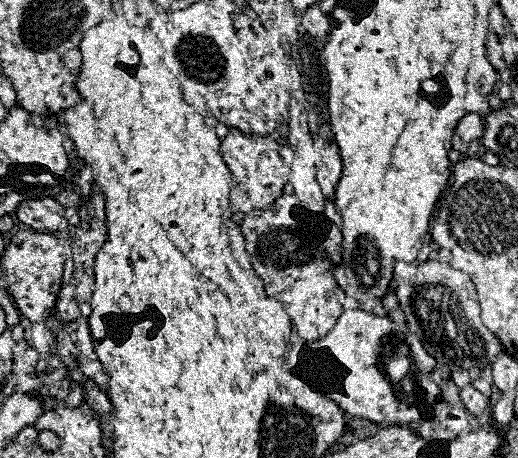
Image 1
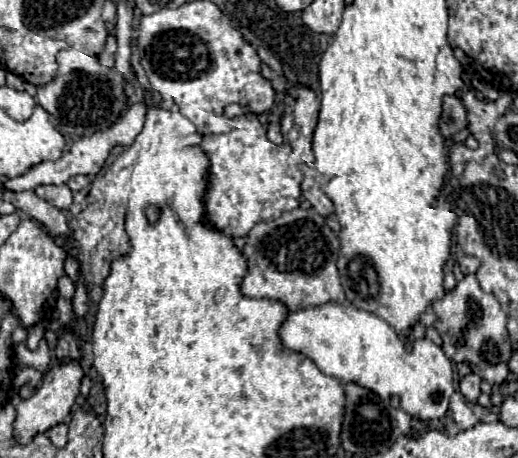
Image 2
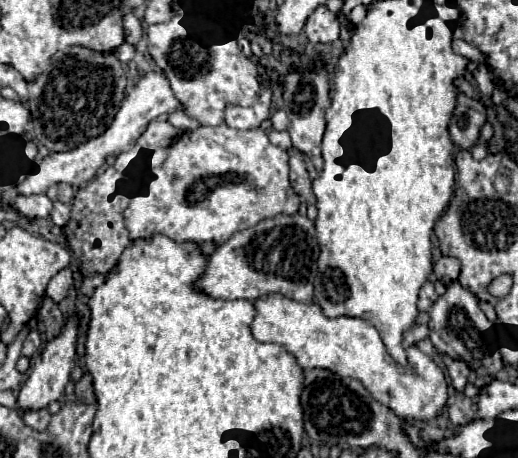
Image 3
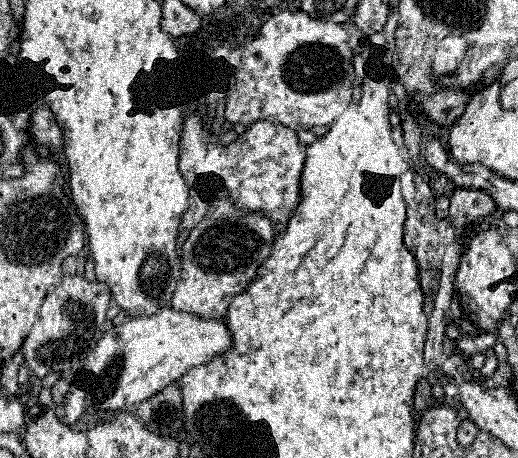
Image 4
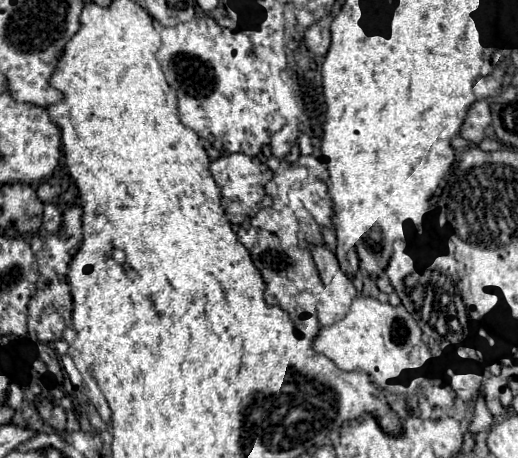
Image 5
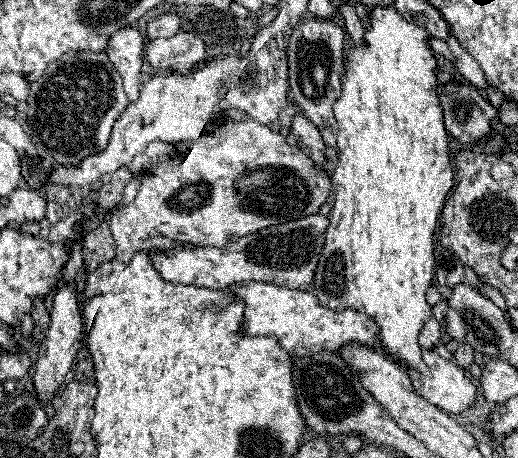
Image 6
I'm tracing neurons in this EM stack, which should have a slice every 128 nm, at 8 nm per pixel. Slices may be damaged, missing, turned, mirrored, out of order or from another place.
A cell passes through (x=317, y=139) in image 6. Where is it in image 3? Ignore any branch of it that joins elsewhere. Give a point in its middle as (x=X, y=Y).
(x=300, y=178)

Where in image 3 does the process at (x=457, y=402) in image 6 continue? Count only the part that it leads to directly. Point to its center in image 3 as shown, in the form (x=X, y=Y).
(x=352, y=348)

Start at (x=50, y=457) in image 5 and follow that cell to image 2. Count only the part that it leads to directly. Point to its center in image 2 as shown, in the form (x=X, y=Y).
(x=58, y=434)

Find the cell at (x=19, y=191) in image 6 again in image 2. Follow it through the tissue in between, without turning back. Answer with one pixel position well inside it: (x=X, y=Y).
(x=61, y=197)

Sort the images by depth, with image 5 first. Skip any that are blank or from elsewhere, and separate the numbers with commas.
5, 1, 4, 2, 3, 6

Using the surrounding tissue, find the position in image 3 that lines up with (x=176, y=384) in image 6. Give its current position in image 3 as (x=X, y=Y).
(x=185, y=405)

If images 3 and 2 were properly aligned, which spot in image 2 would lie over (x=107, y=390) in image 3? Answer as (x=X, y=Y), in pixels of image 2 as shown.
(x=115, y=396)

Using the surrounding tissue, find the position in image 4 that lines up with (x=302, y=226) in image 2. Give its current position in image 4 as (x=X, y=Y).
(x=218, y=226)

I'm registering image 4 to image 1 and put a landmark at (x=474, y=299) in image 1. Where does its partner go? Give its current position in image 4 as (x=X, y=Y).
(x=43, y=309)

